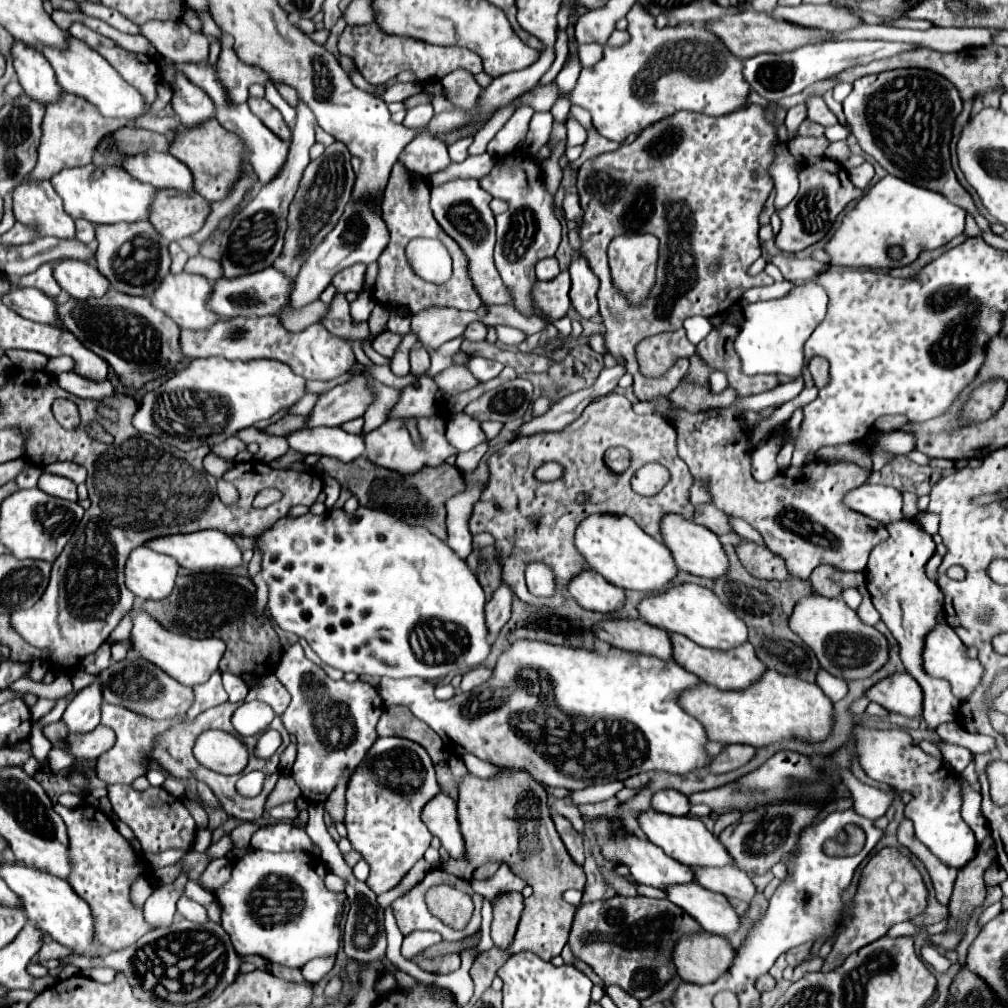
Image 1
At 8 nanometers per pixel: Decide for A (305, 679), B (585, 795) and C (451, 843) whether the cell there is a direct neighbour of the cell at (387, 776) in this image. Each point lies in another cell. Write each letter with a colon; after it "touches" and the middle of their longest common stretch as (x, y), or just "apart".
A: touches (363, 757)
B: apart
C: touches (421, 815)

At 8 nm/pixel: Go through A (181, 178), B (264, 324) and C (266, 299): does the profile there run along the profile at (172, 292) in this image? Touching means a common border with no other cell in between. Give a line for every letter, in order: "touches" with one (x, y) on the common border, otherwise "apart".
A: apart
B: touches (201, 330)
C: touches (209, 302)

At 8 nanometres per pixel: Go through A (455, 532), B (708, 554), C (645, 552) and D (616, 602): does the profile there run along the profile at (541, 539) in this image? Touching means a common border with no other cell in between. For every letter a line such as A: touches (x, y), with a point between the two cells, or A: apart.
A: touches (472, 510)
B: touches (673, 514)
C: touches (609, 514)
D: touches (574, 578)

